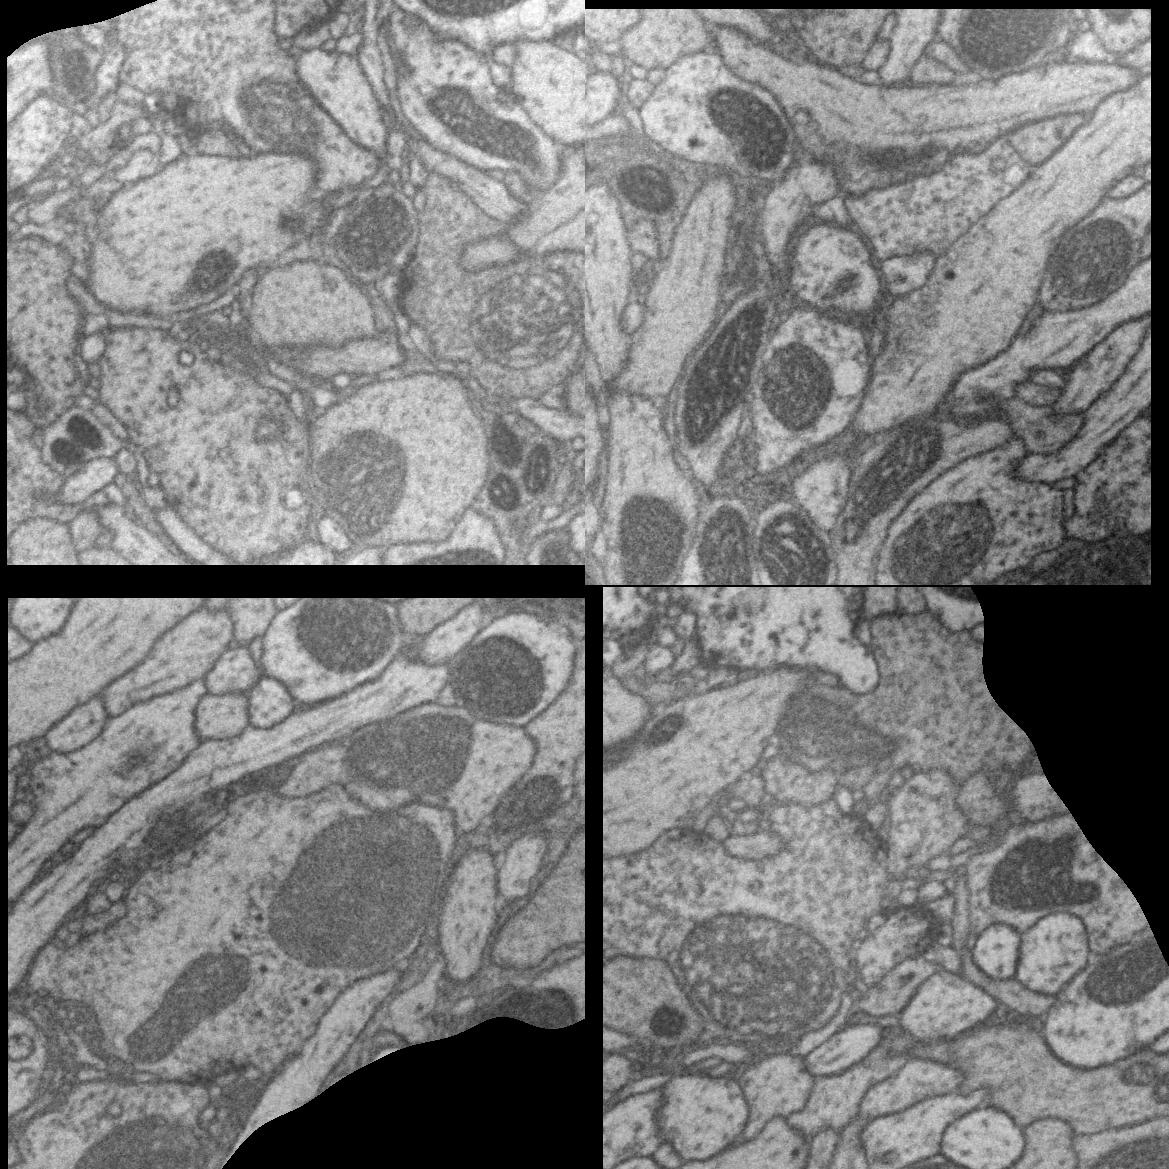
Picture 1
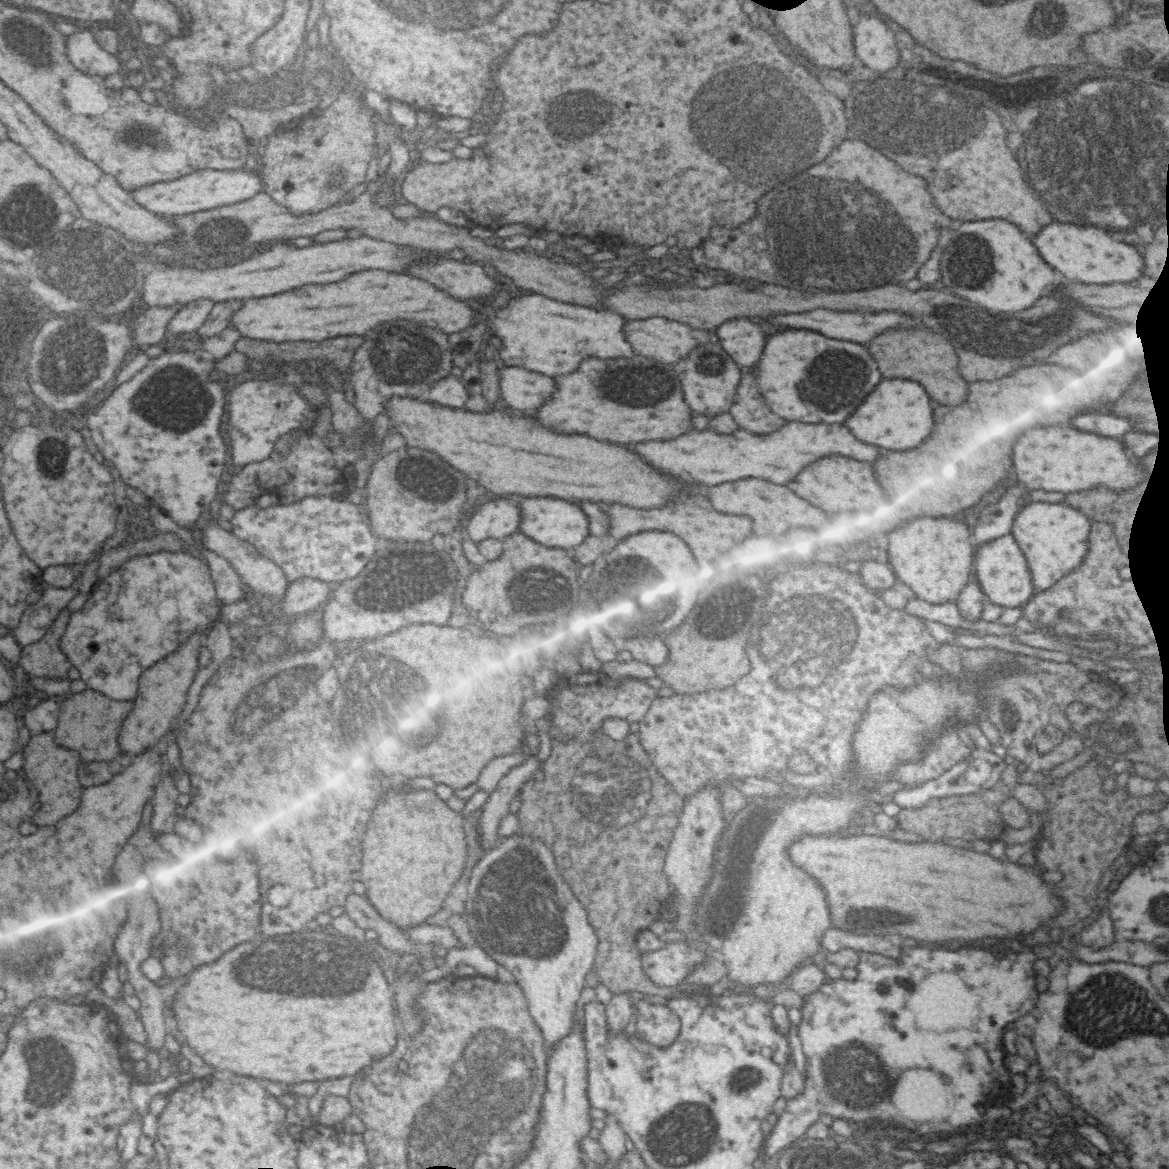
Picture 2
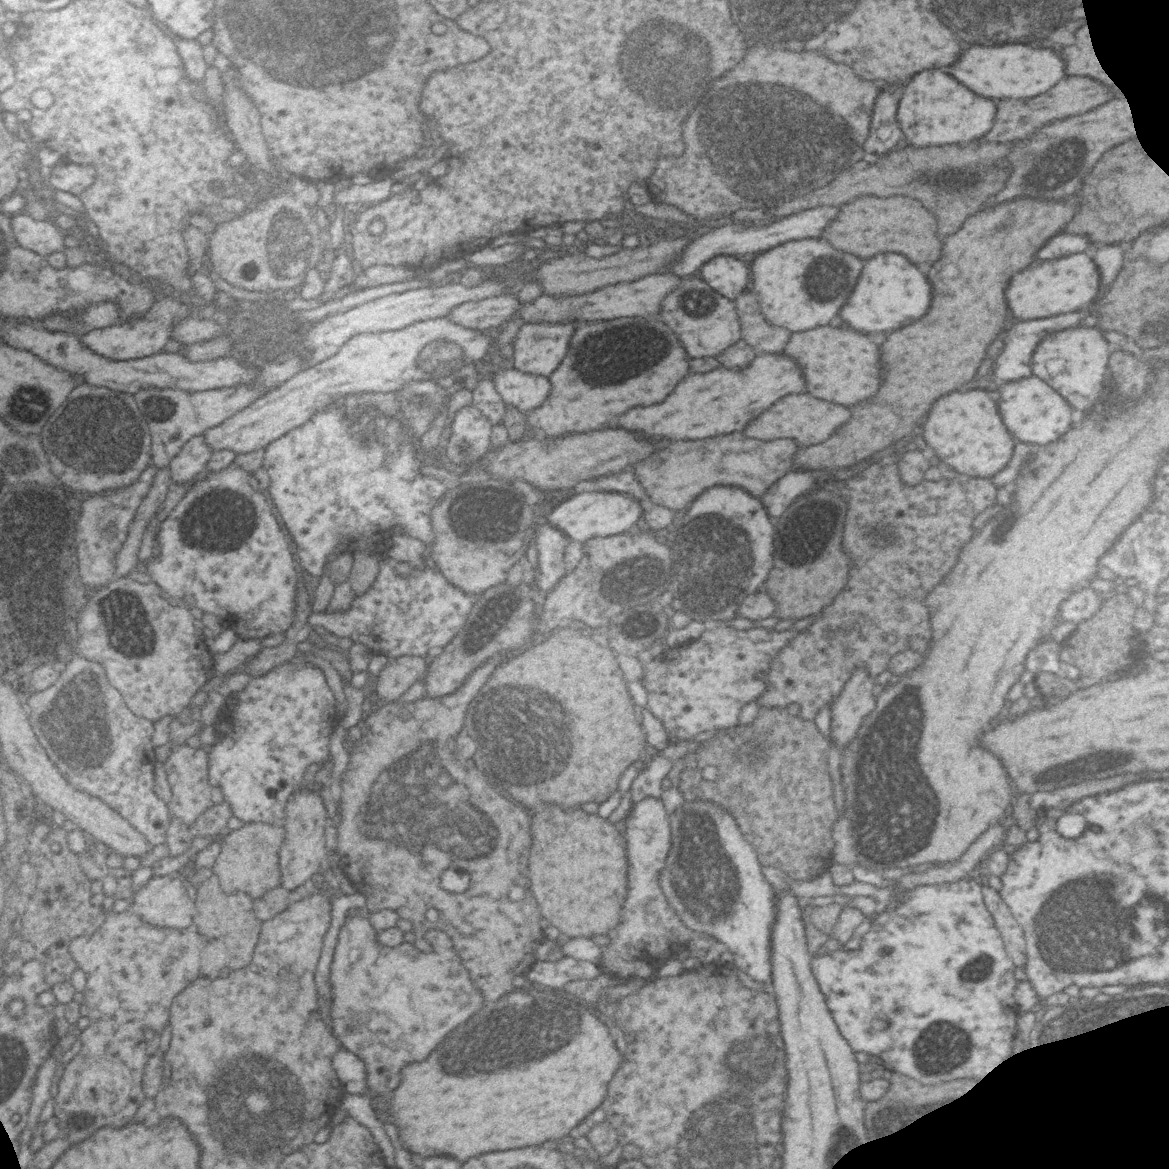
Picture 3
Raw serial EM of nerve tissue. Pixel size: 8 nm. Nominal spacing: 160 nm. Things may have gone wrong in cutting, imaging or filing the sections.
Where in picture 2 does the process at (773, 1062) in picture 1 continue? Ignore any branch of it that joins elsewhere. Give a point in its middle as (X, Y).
(705, 532)

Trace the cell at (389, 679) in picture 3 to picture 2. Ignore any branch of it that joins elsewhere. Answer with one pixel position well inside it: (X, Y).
(301, 598)

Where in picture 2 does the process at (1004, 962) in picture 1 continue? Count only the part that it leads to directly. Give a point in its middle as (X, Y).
(1002, 570)

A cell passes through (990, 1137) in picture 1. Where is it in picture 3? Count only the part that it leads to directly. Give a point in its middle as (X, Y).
(890, 295)

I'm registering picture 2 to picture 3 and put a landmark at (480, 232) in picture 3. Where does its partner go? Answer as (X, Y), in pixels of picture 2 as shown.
(520, 214)

